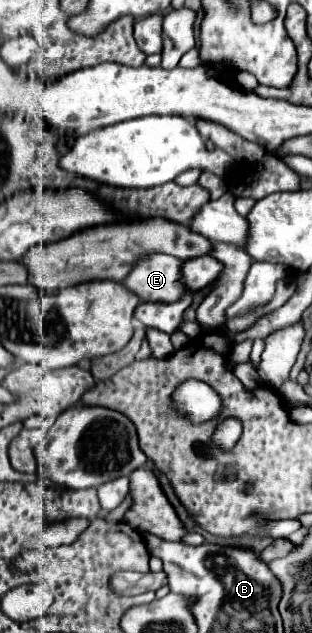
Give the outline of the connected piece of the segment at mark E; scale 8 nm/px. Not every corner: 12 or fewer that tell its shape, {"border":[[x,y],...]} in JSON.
{"border":[[146,255],[122,279],[140,301],[174,303],[186,293],[182,261]]}

